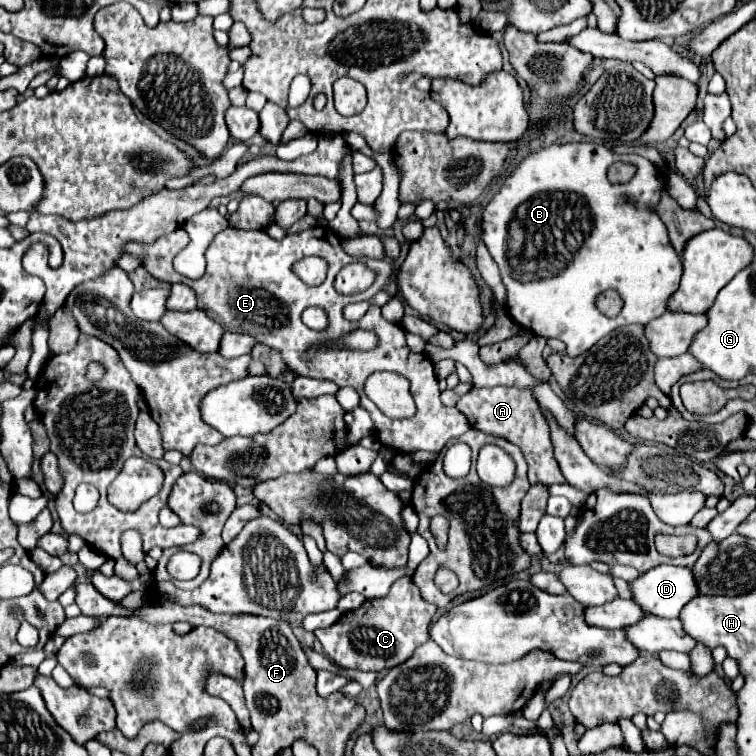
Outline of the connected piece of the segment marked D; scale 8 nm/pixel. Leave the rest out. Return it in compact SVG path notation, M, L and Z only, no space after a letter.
M660 564L642 574L632 584L634 600L648 614L662 618L678 618L680 610L698 596L698 584L692 568Z

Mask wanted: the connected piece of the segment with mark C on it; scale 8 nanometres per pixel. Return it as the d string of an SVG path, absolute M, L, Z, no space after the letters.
M398 578L386 598L366 600L360 608L342 614L332 626L314 630L314 636L320 640L324 654L336 666L362 672L382 672L406 662L414 650L430 638L428 628L436 610L434 604L420 598L420 592L410 578Z

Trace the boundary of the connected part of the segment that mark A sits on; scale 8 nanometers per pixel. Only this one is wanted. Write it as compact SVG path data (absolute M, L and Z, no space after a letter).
M472 388L468 394L460 398L456 404L460 412L468 418L472 428L478 428L486 434L502 436L516 446L522 448L524 458L528 462L528 478L530 482L544 482L546 486L564 482L564 476L560 474L560 466L554 458L552 442L550 442L550 426L544 418L544 414L538 408L538 402L530 390L518 390L518 388Z

